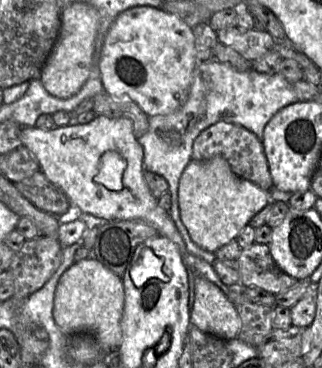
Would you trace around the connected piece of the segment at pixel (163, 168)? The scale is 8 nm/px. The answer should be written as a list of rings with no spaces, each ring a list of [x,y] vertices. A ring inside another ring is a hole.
[[[215,59],[196,66],[188,95],[182,106],[168,115],[152,116],[149,130],[138,139],[143,149],[144,170],[163,176],[169,184],[172,205],[169,215],[178,229],[179,182],[192,160],[192,146],[197,136],[211,125],[225,121],[252,132],[262,143],[264,129],[271,118],[284,107],[299,101],[292,83],[280,73],[262,74],[254,69],[239,72]]]

